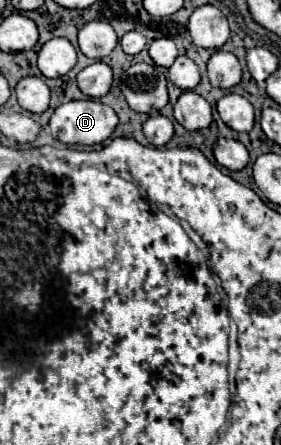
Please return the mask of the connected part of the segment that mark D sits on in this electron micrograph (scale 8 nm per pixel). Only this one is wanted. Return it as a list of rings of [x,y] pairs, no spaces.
[[[71,100],[61,104],[51,120],[51,136],[61,144],[93,146],[105,142],[117,128],[117,114],[99,100]]]

